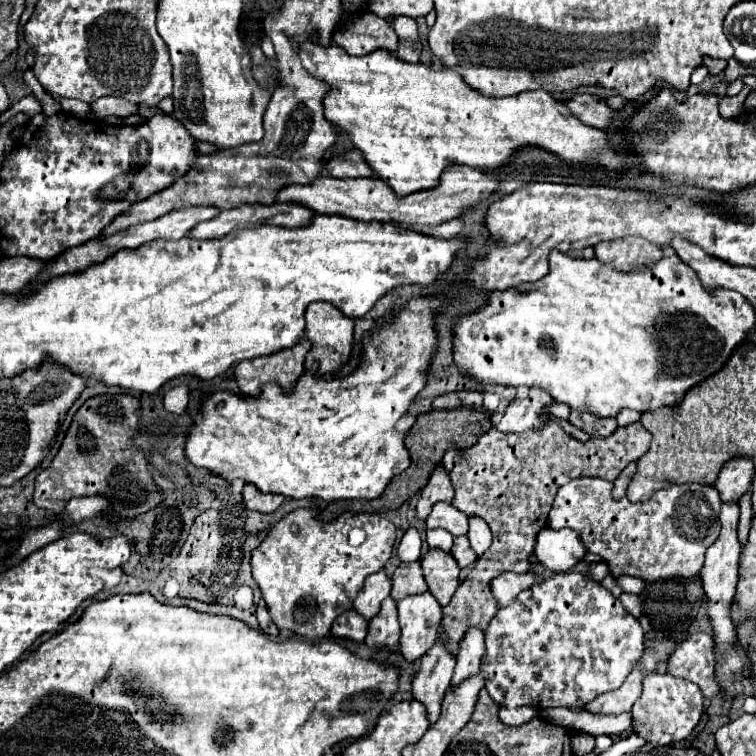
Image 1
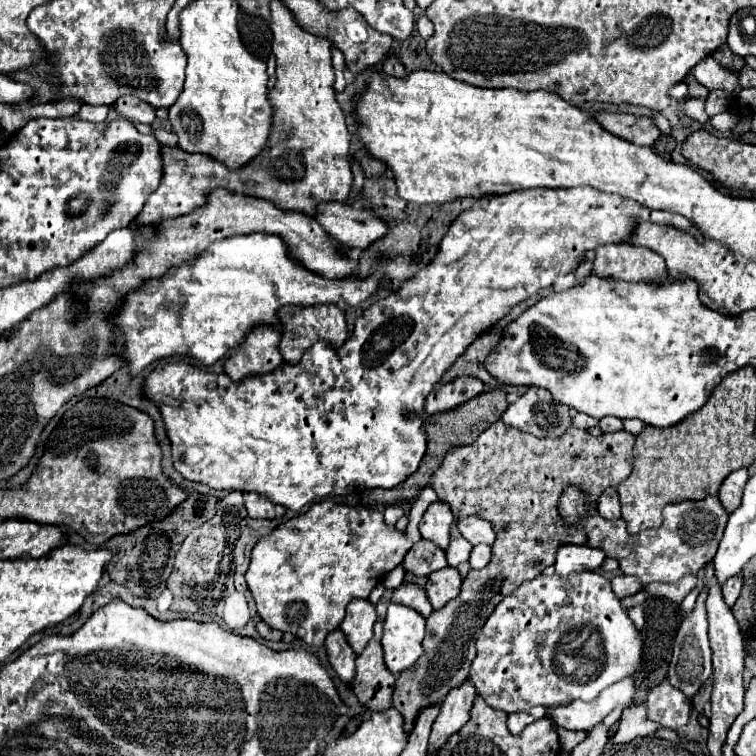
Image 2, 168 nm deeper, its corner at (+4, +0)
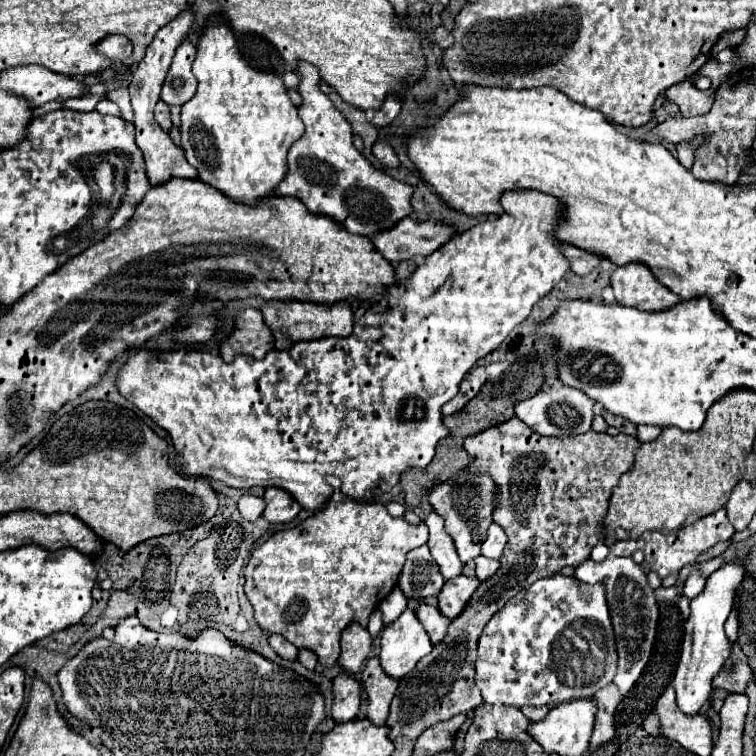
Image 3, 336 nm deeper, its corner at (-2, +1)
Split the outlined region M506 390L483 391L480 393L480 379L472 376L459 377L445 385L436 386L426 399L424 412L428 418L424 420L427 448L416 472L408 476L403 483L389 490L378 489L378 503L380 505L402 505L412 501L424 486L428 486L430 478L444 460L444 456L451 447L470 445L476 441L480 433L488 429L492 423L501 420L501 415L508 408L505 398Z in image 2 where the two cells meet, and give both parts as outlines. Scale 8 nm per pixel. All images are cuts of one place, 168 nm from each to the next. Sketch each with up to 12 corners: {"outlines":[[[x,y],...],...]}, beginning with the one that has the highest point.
{"outlines":[[[459,377],[436,386],[429,415],[451,411],[480,395],[480,379]],[[485,390],[423,424],[418,469],[378,503],[415,499],[451,447],[470,445],[508,408],[506,390]]]}

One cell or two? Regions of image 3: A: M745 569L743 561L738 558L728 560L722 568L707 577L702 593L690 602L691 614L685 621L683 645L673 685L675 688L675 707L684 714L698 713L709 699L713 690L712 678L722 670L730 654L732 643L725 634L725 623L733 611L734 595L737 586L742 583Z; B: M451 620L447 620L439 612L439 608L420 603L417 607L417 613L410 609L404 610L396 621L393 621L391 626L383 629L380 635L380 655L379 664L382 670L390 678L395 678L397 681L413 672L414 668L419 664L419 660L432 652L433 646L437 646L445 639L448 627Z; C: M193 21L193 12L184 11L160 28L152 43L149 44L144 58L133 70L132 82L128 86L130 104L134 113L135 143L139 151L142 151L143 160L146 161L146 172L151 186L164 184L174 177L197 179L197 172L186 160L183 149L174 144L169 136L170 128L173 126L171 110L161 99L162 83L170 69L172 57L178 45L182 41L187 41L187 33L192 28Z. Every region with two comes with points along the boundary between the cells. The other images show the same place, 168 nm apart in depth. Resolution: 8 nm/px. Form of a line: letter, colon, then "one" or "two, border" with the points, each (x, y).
A: one
B: two, border (416, 614), (429, 641), (433, 645)
C: two, border (161, 99), (154, 107), (154, 118), (158, 125), (168, 133)

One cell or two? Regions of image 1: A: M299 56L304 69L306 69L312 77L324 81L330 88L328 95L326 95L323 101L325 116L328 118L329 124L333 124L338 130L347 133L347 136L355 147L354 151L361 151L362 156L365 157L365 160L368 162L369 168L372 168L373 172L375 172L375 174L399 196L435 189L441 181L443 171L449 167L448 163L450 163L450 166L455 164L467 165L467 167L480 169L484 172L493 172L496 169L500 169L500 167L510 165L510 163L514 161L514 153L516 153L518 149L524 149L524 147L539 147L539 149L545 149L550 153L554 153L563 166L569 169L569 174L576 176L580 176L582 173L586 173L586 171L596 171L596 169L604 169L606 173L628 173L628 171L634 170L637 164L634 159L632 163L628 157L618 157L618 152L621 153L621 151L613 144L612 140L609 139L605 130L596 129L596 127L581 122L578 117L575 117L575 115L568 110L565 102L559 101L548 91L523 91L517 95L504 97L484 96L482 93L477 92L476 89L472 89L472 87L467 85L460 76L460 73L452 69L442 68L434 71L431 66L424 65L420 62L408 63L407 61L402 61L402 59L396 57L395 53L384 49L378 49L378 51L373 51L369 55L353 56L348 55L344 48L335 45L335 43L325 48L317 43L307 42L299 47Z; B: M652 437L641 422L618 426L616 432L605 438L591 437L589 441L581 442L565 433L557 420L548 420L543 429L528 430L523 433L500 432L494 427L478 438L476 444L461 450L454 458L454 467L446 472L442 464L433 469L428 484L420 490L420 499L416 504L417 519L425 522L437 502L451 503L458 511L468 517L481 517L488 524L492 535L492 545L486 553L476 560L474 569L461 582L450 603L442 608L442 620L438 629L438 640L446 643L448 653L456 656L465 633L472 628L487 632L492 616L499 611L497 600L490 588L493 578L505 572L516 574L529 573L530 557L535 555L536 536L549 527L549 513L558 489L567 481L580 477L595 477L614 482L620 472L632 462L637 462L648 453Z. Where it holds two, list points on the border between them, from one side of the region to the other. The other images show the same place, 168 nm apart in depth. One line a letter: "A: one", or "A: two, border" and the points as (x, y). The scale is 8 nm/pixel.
A: one
B: two, border (449, 472), (449, 481), (453, 489), (451, 502)

